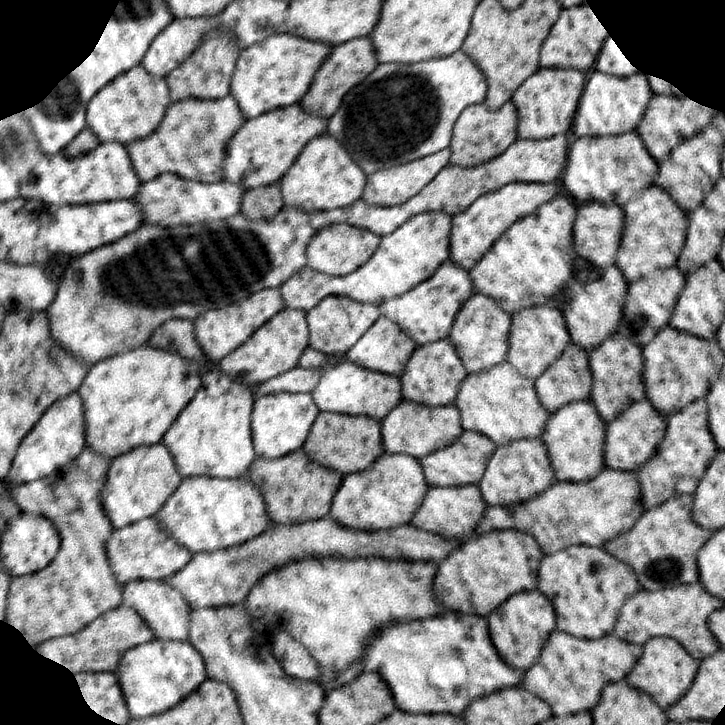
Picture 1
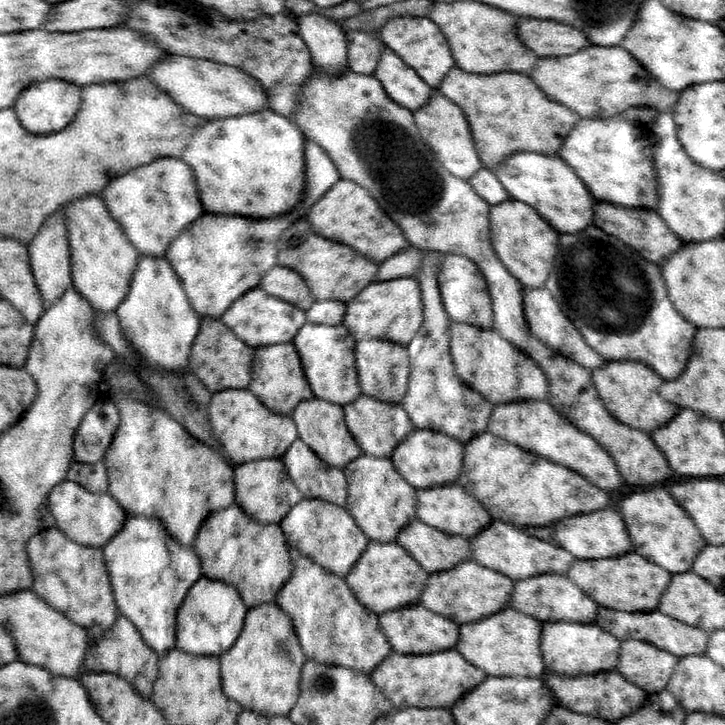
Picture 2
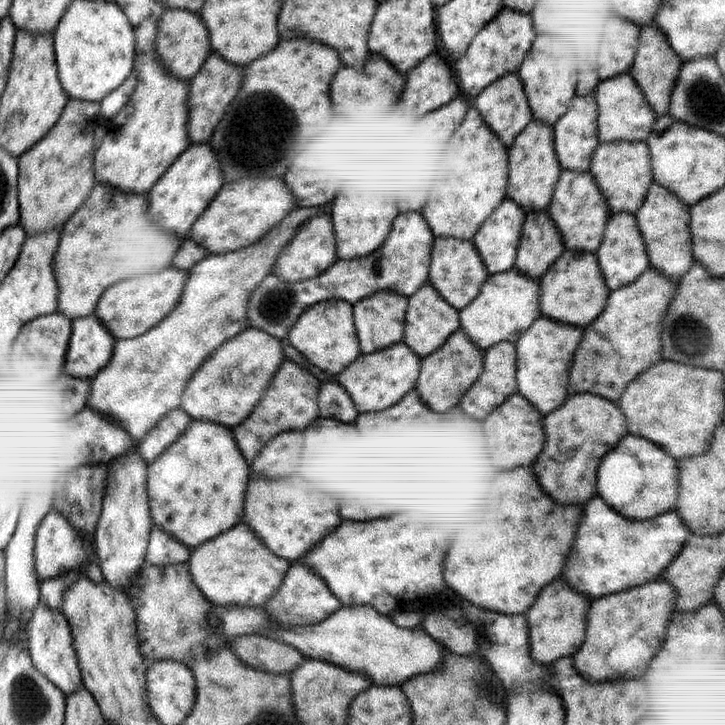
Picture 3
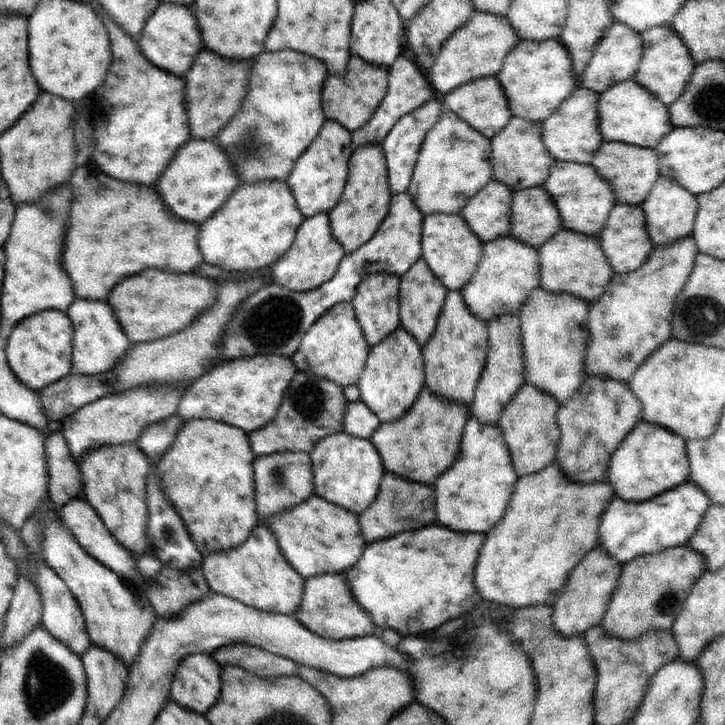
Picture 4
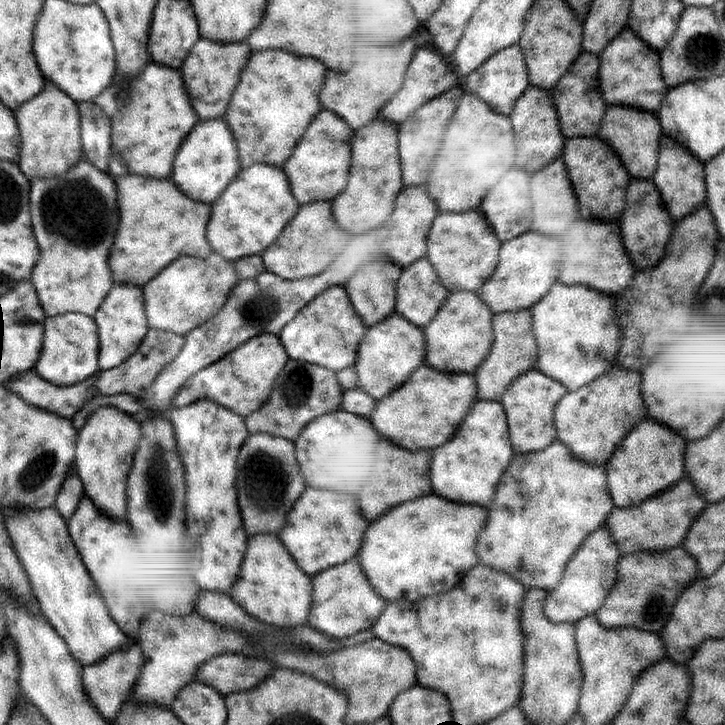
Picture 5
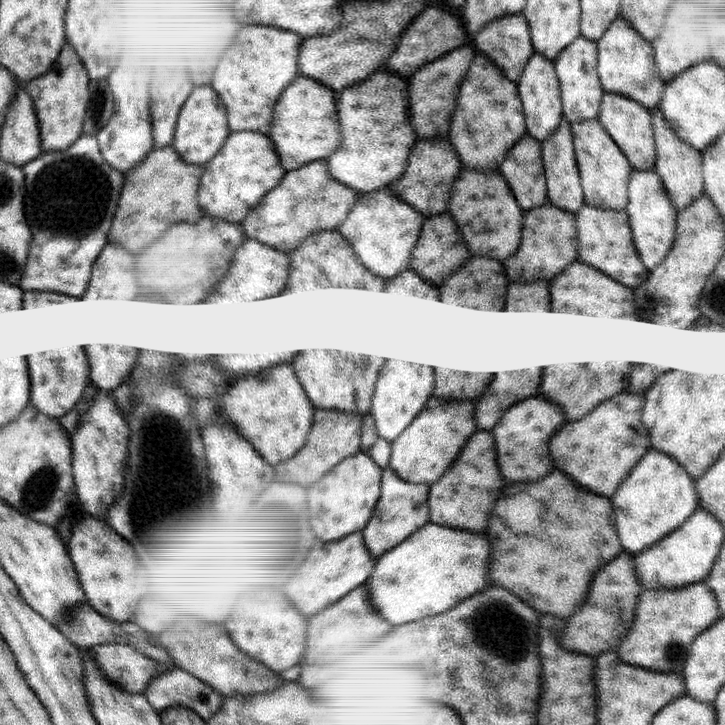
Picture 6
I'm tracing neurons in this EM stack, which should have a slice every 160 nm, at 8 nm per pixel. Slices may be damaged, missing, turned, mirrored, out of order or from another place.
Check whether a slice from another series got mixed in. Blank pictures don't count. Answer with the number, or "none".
none

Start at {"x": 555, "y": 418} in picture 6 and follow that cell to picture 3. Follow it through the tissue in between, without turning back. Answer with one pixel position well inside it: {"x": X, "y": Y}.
{"x": 514, "y": 437}

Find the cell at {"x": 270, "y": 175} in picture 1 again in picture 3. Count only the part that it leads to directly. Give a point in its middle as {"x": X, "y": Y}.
{"x": 182, "y": 195}

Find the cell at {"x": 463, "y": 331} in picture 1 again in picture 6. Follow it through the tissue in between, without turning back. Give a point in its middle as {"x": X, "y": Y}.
{"x": 486, "y": 209}

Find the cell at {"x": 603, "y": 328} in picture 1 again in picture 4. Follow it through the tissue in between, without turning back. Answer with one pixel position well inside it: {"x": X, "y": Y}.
{"x": 523, "y": 164}

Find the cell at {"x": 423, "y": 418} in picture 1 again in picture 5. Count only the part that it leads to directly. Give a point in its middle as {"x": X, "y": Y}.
{"x": 459, "y": 339}

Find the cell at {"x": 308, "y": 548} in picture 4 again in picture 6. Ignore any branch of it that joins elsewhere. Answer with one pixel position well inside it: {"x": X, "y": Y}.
{"x": 332, "y": 571}

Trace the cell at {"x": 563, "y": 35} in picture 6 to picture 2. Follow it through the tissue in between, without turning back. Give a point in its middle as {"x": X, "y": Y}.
{"x": 628, "y": 584}

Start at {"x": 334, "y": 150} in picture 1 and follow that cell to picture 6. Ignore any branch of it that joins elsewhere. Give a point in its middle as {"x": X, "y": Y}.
{"x": 247, "y": 169}

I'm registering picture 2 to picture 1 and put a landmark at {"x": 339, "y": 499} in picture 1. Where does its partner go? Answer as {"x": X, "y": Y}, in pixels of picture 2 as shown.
{"x": 224, "y": 392}

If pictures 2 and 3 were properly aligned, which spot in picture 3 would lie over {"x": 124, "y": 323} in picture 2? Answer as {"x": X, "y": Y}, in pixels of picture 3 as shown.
{"x": 344, "y": 592}

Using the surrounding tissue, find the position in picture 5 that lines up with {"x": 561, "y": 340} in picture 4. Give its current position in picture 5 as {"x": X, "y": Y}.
{"x": 571, "y": 342}

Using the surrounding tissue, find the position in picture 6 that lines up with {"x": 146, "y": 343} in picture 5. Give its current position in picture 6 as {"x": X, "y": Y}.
{"x": 140, "y": 369}

